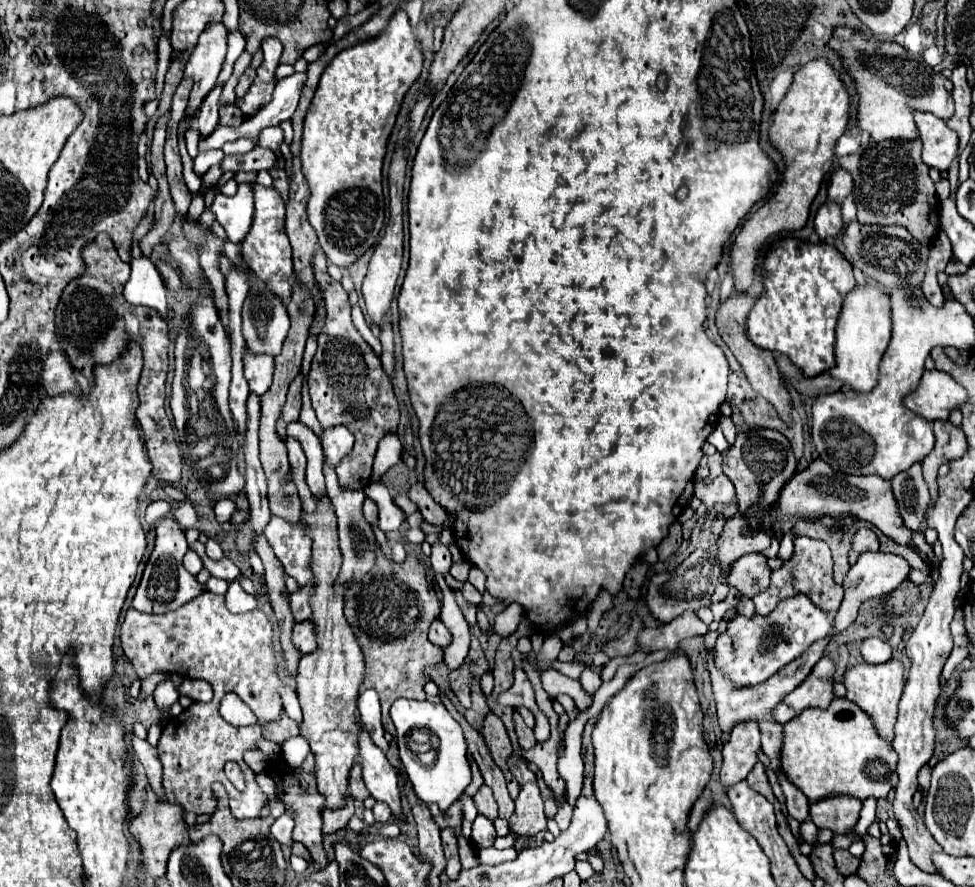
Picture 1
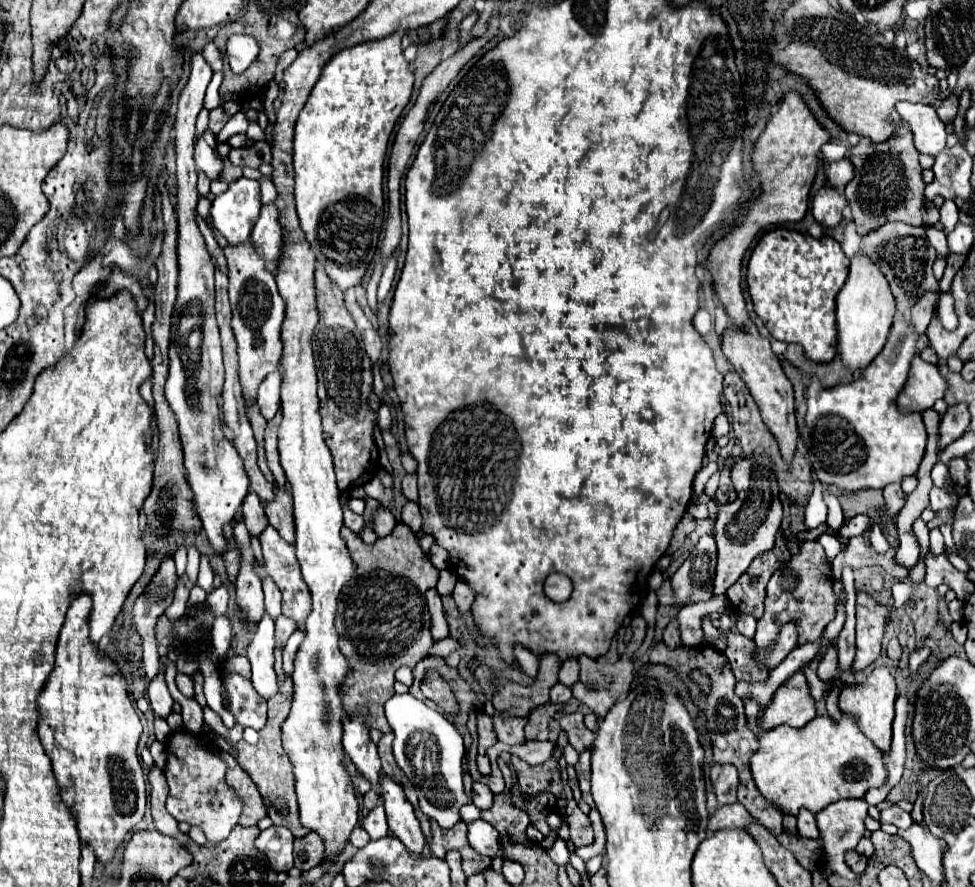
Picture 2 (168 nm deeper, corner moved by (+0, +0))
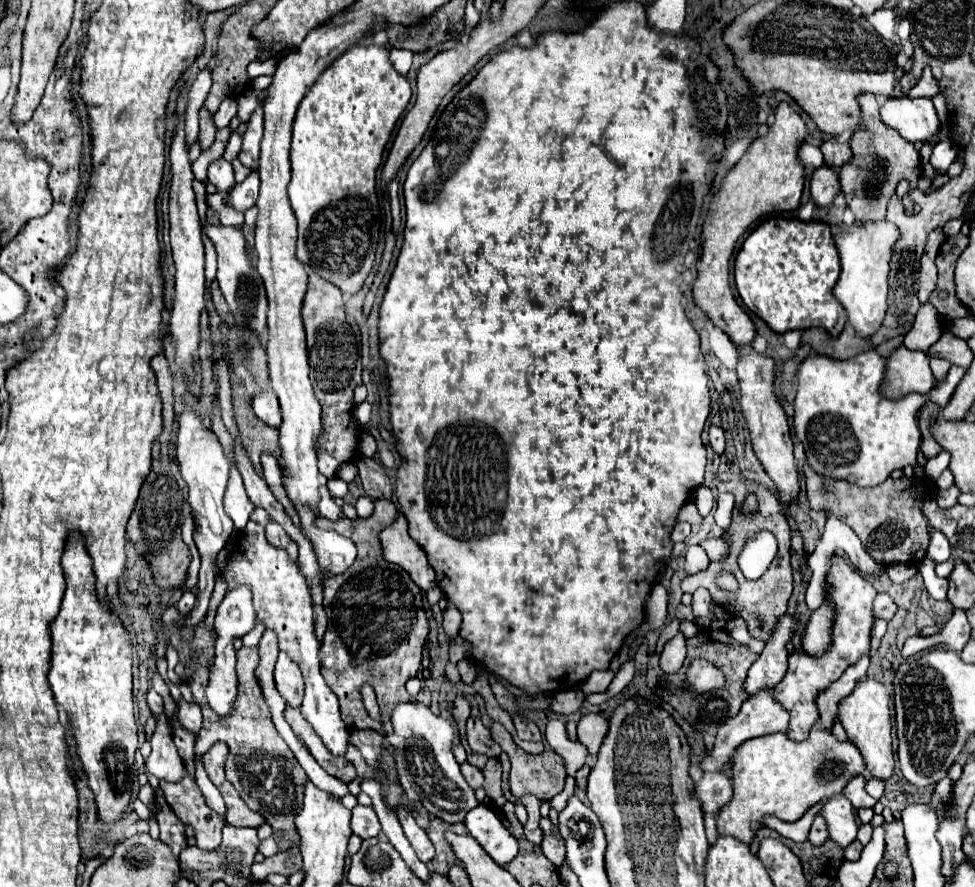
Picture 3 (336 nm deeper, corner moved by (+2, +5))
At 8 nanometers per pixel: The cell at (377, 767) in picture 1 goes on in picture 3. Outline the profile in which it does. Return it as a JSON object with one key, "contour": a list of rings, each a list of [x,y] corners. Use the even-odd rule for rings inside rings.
{"contour":[[[396,808],[396,816],[398,816],[398,820],[400,820],[402,828],[404,828],[406,838],[410,840],[412,848],[416,850],[416,856],[418,856],[424,864],[428,864],[428,862],[434,858],[434,846],[432,846],[428,834],[416,824],[416,820],[414,820],[414,816],[412,816],[410,810],[406,810],[406,808]]]}

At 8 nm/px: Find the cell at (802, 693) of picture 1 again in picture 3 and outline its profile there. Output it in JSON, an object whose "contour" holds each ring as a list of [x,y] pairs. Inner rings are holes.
{"contour":[[[764,690],[764,692],[758,692],[756,696],[748,698],[738,716],[734,716],[732,720],[726,720],[724,724],[720,724],[720,732],[716,734],[716,742],[714,742],[714,748],[712,750],[706,750],[702,762],[700,762],[700,768],[704,772],[720,772],[724,768],[724,764],[732,758],[732,752],[746,740],[750,738],[758,738],[758,736],[764,736],[764,734],[774,734],[774,732],[784,732],[788,728],[788,712],[772,698],[772,692],[770,690]]]}

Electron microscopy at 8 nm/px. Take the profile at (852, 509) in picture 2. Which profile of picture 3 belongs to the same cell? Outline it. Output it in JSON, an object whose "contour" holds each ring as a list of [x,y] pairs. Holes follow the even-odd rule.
{"contour":[[[808,464],[804,466],[806,474],[806,488],[808,488],[808,502],[812,510],[824,510],[834,514],[840,522],[850,526],[856,536],[862,540],[866,552],[880,562],[882,566],[890,566],[894,562],[902,562],[908,566],[918,566],[930,542],[928,522],[922,514],[922,504],[926,498],[934,498],[936,486],[928,478],[920,480],[916,476],[892,480],[888,478],[876,488],[860,488],[848,480],[832,480],[818,472],[814,472]]]}

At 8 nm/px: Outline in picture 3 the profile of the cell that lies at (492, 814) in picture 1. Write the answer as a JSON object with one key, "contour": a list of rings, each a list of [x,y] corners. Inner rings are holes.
{"contour":[[[464,762],[464,764],[460,764],[460,770],[462,770],[462,774],[464,774],[464,778],[466,778],[466,782],[470,784],[472,790],[476,790],[476,788],[480,788],[484,784],[484,776],[476,766]]]}

